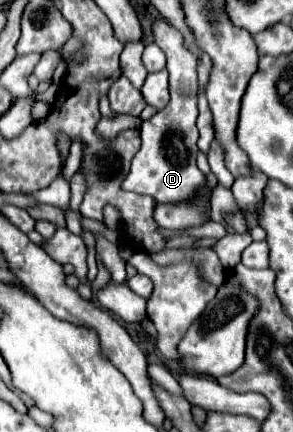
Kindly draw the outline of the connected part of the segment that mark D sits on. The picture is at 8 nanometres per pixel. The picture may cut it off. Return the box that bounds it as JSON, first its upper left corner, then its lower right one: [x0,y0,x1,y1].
[123,20,205,202]

